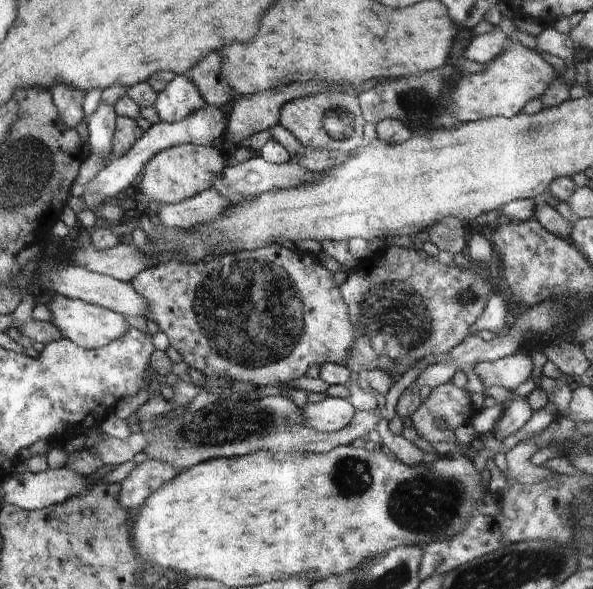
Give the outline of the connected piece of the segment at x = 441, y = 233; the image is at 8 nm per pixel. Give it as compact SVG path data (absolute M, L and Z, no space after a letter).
M455 217L443 218L428 225L425 229L429 239L435 244L438 251L445 250L452 255L459 252L466 253L465 230L463 221Z

